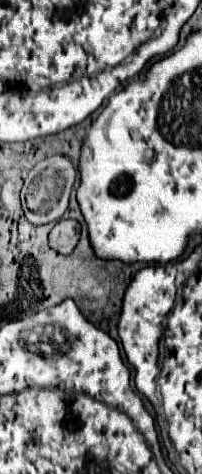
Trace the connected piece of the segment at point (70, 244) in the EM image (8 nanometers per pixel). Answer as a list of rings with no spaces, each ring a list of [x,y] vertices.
[[[57,221],[55,227],[49,233],[49,247],[61,255],[69,255],[75,245],[79,241],[79,231],[77,231],[77,223],[75,221]]]

